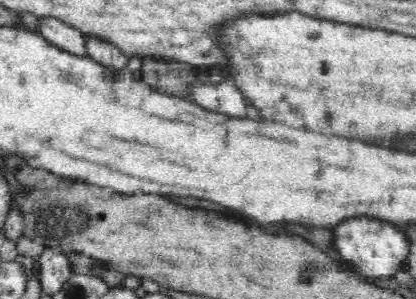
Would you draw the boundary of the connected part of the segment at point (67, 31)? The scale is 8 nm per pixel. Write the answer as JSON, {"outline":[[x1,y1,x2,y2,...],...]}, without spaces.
{"outline":[[38,17,38,31,51,44,67,52,83,56,86,42,81,30,68,25,55,17]]}

